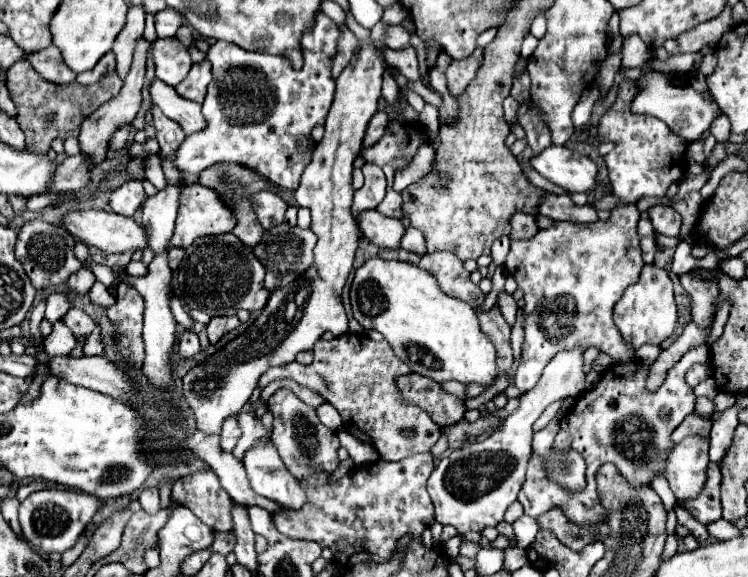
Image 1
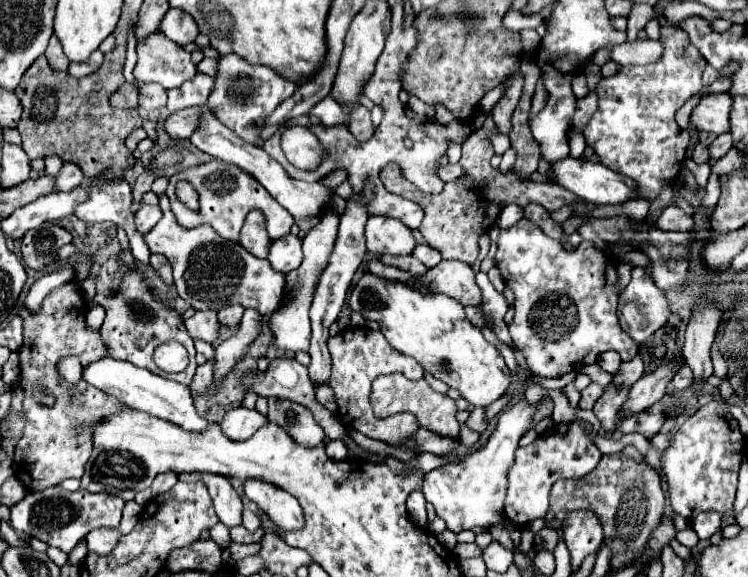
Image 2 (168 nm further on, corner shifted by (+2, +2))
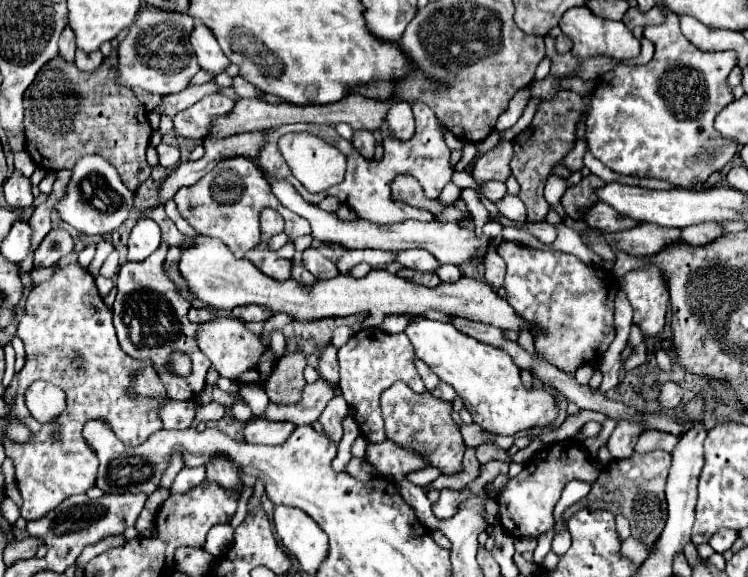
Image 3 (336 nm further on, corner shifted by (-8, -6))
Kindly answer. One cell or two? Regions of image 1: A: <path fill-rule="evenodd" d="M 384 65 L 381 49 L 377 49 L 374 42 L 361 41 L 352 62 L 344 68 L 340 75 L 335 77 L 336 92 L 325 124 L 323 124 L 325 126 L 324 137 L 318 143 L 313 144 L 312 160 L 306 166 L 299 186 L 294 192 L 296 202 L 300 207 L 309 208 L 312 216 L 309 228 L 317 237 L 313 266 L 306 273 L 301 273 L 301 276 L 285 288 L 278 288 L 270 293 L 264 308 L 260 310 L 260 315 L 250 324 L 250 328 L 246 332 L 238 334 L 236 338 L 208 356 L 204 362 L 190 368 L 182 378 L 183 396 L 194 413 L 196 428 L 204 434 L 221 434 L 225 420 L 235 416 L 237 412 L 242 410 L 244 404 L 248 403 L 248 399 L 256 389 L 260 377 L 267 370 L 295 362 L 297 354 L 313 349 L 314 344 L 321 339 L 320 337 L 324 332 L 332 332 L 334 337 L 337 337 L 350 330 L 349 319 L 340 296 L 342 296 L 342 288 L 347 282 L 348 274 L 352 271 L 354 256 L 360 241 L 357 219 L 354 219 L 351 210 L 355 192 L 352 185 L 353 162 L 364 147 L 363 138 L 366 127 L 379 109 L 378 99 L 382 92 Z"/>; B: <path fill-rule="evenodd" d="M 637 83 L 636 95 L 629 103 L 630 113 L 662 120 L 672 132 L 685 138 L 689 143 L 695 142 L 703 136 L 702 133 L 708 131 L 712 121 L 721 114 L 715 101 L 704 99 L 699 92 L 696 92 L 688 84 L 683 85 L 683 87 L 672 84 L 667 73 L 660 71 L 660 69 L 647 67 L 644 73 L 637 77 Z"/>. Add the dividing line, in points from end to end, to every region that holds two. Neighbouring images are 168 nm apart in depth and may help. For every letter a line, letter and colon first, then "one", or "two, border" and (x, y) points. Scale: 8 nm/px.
A: one
B: one

